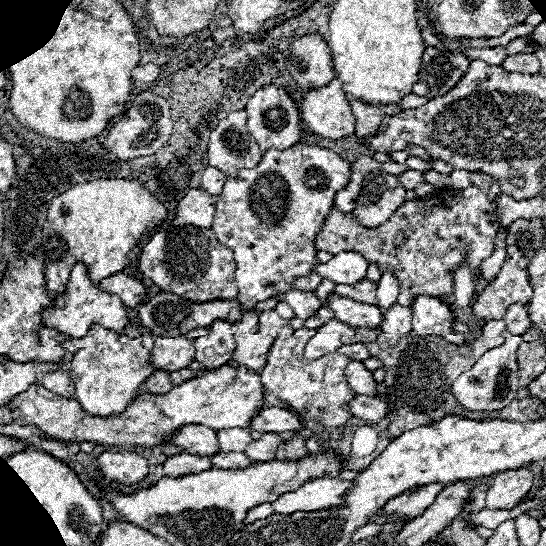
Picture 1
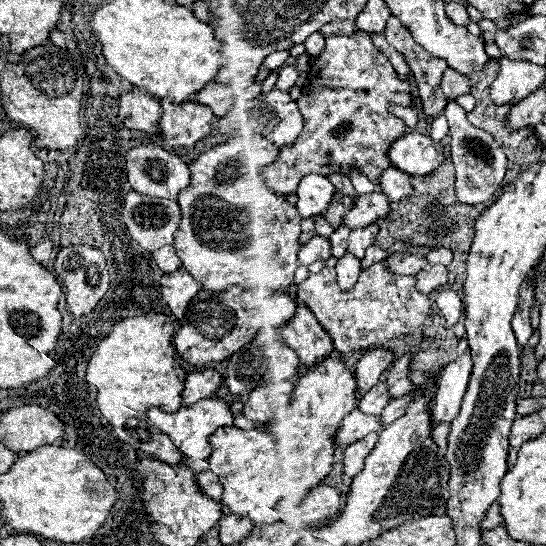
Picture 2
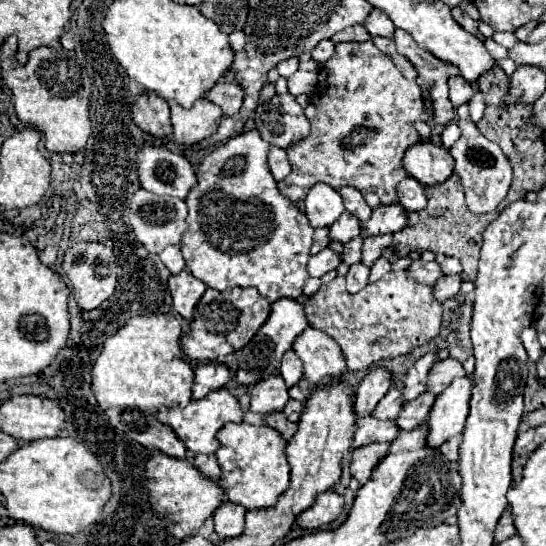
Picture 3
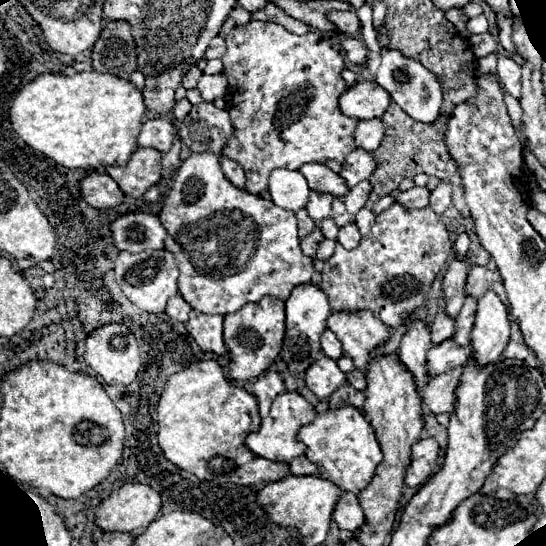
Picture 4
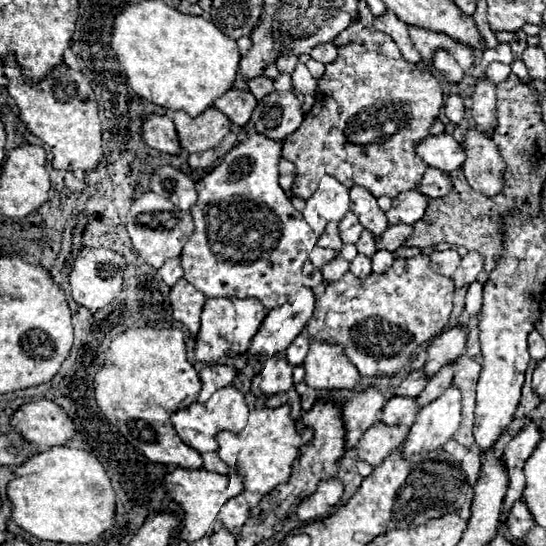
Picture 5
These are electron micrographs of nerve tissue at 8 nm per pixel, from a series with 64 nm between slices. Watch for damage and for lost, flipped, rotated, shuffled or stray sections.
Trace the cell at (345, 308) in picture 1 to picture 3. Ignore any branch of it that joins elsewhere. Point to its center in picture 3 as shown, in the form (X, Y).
(391, 218)

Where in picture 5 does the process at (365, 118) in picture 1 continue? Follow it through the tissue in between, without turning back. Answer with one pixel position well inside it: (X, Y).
(238, 105)

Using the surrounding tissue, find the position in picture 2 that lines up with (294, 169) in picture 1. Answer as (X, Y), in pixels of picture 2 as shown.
(205, 186)

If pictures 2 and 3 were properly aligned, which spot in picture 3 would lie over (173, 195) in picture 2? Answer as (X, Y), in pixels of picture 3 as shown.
(178, 193)

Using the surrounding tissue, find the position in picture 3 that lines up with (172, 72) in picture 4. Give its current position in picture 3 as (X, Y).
(275, 48)

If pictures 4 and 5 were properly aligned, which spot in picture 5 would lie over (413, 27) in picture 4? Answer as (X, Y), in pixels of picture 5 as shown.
(513, 110)

